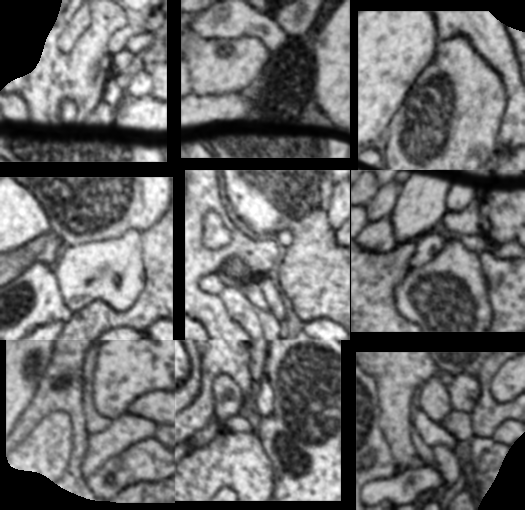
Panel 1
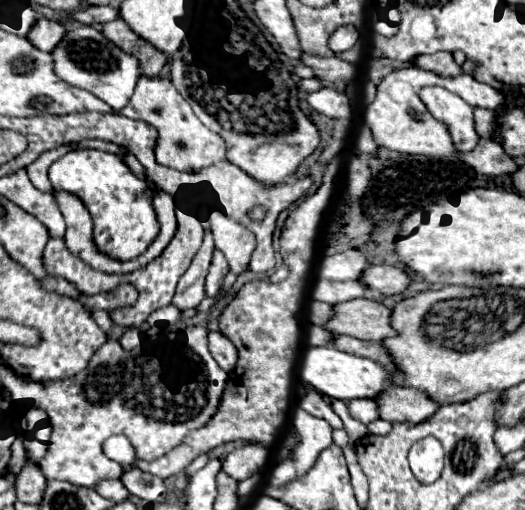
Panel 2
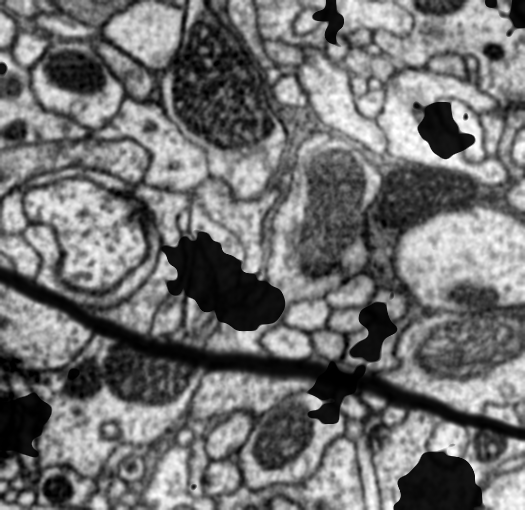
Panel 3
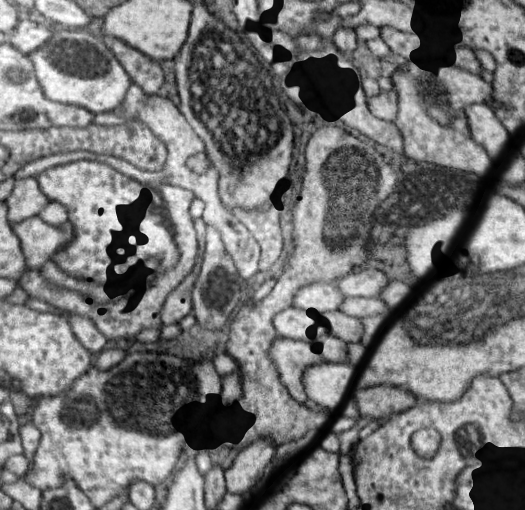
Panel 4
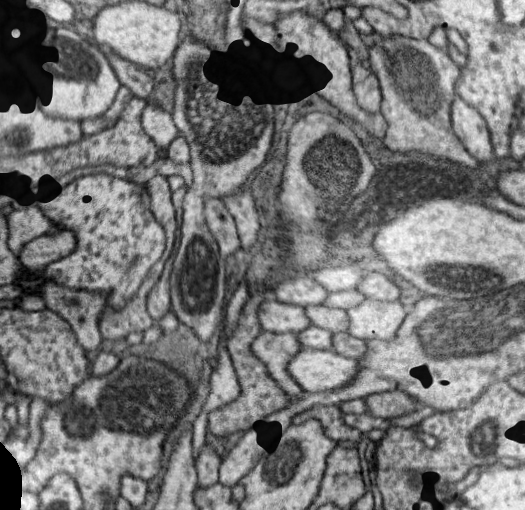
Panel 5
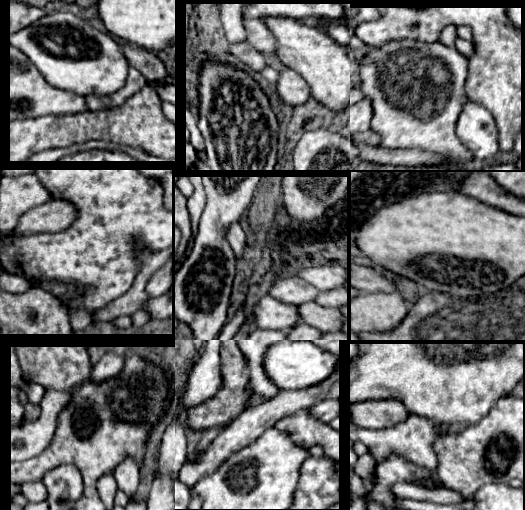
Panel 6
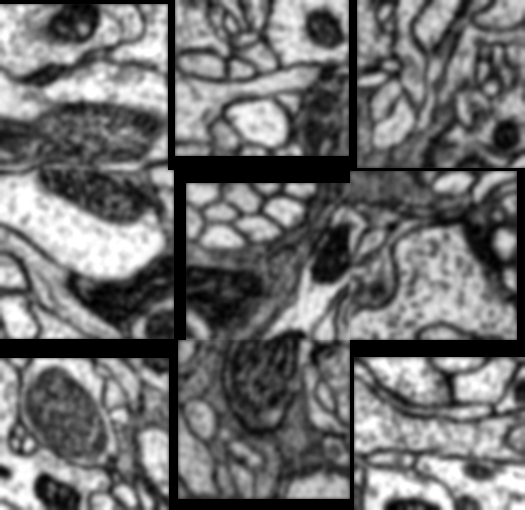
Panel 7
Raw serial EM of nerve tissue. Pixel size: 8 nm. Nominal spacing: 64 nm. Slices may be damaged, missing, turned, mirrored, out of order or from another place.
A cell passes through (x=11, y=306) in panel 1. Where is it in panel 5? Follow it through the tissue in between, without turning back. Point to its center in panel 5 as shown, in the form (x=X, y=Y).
(x=69, y=75)

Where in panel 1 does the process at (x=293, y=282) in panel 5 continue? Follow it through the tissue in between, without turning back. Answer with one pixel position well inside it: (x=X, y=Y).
(x=345, y=195)

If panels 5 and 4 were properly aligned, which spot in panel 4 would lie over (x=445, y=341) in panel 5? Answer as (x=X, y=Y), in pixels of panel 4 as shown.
(x=426, y=331)

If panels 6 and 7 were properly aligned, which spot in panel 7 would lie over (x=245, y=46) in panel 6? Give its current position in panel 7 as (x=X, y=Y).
(x=232, y=465)

